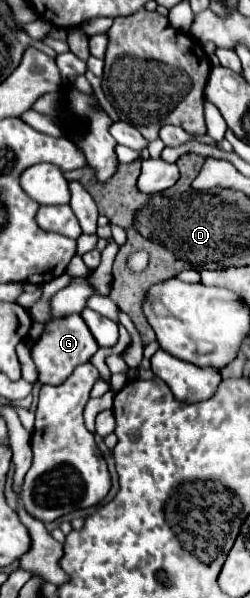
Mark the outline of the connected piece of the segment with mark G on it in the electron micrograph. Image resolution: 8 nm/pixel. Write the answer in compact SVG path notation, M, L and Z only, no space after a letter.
M80 314L66 316L64 320L54 320L52 324L46 326L40 340L30 348L32 360L38 370L38 382L52 386L62 384L74 372L74 368L88 362L96 350L98 350L98 342L94 340L94 336L90 336L90 330L86 328Z

